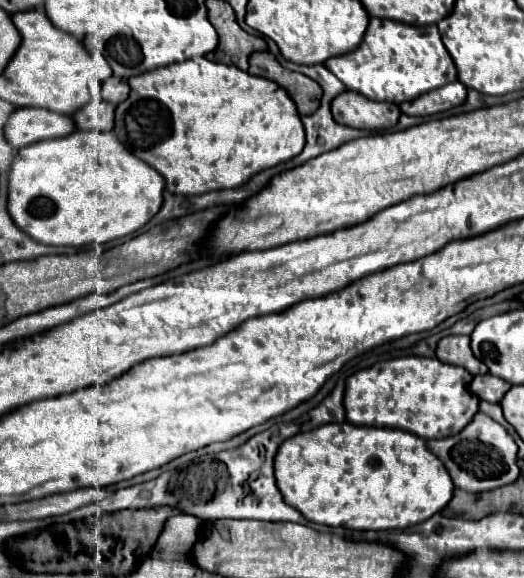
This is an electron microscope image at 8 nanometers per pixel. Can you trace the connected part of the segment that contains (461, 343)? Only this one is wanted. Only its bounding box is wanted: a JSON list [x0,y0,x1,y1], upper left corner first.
[435,336,489,376]

